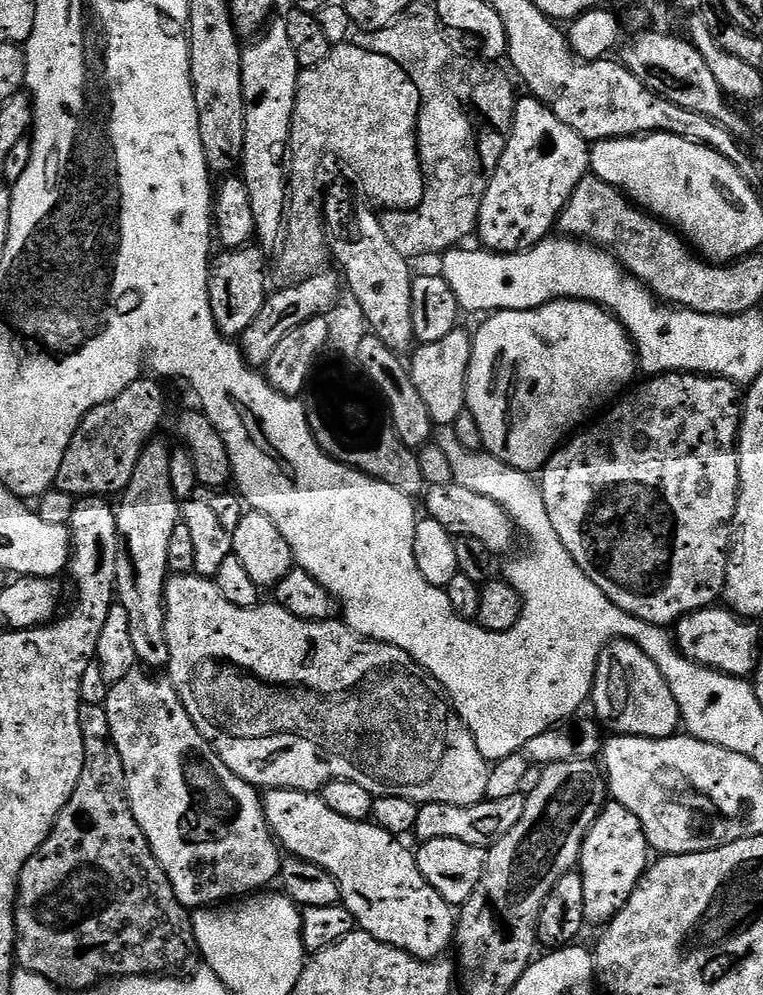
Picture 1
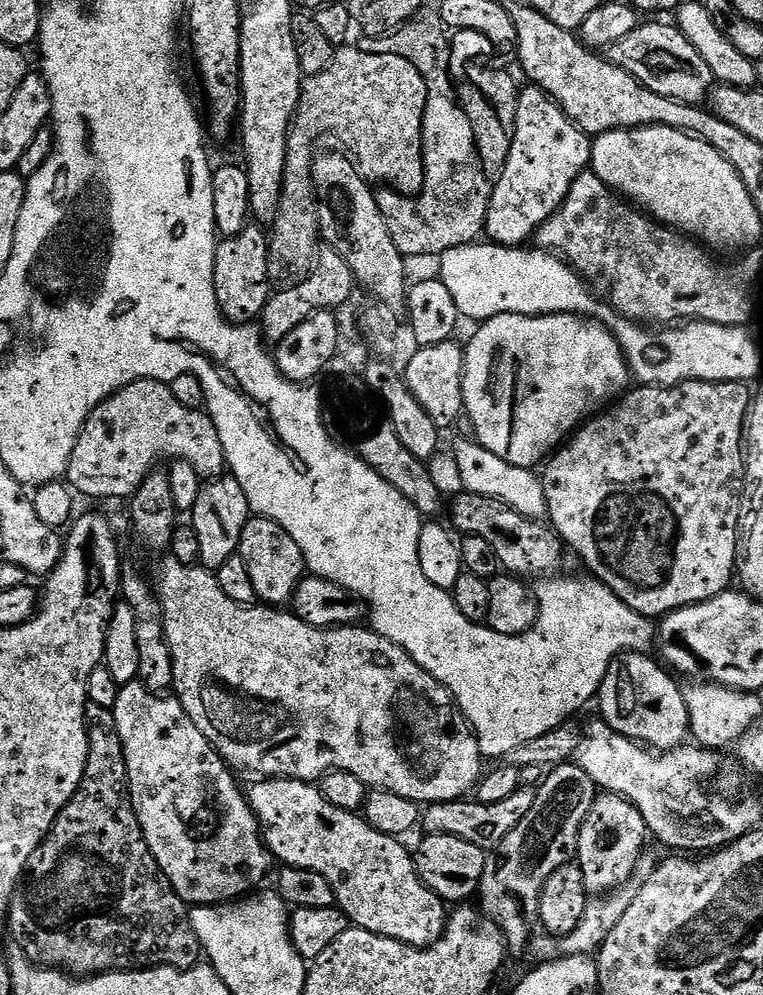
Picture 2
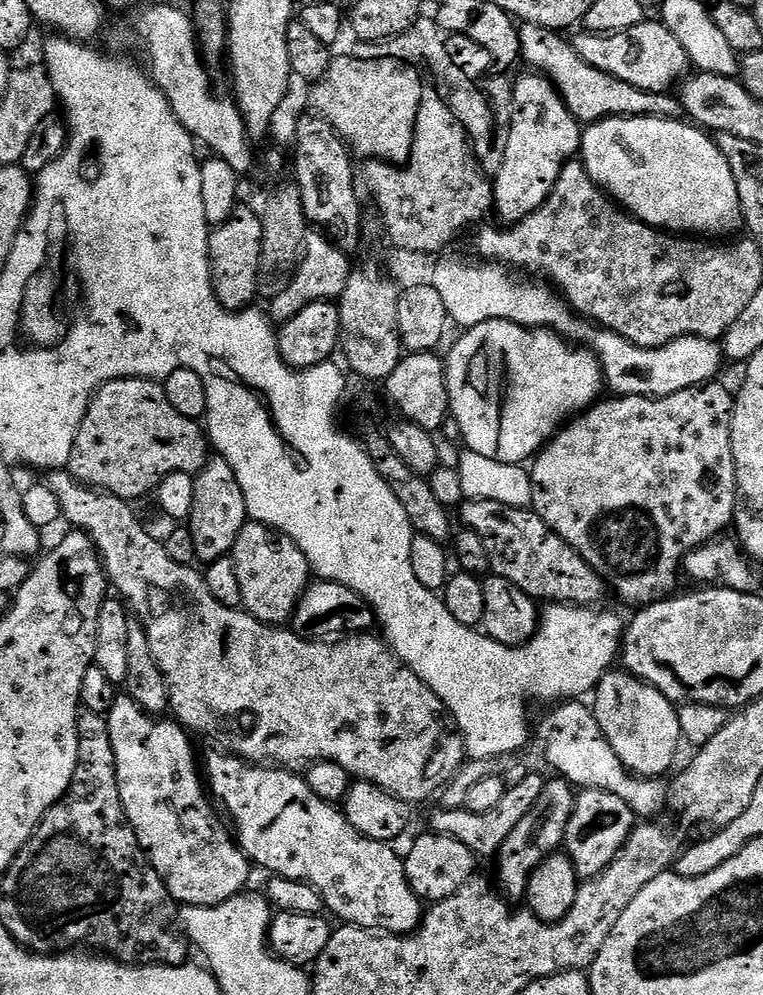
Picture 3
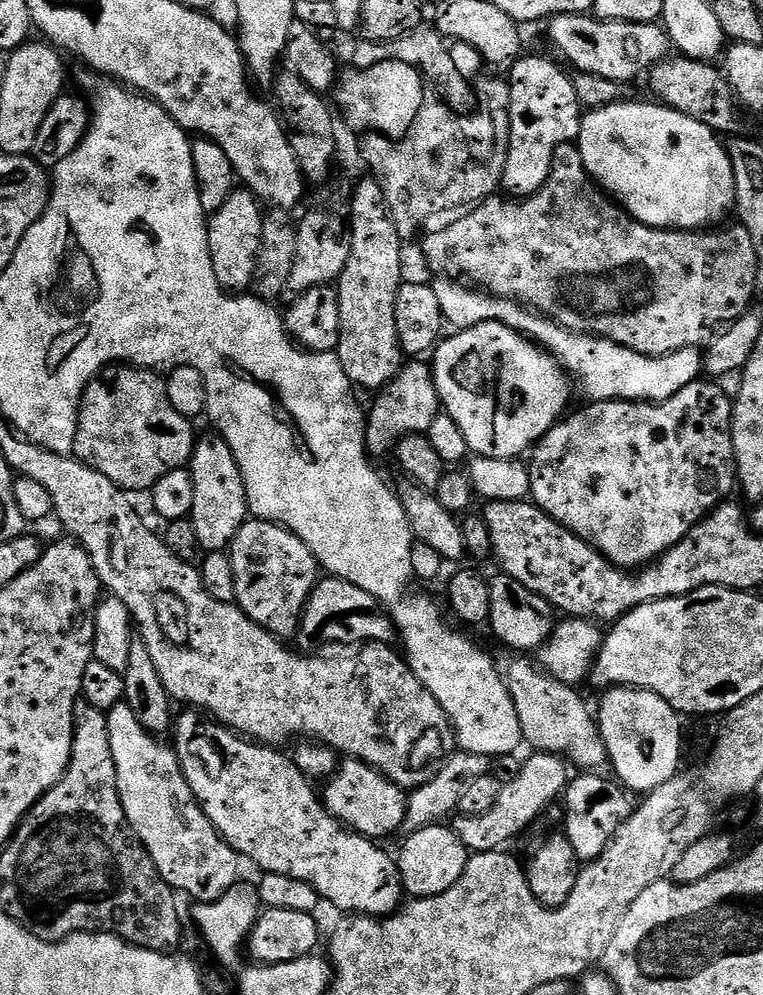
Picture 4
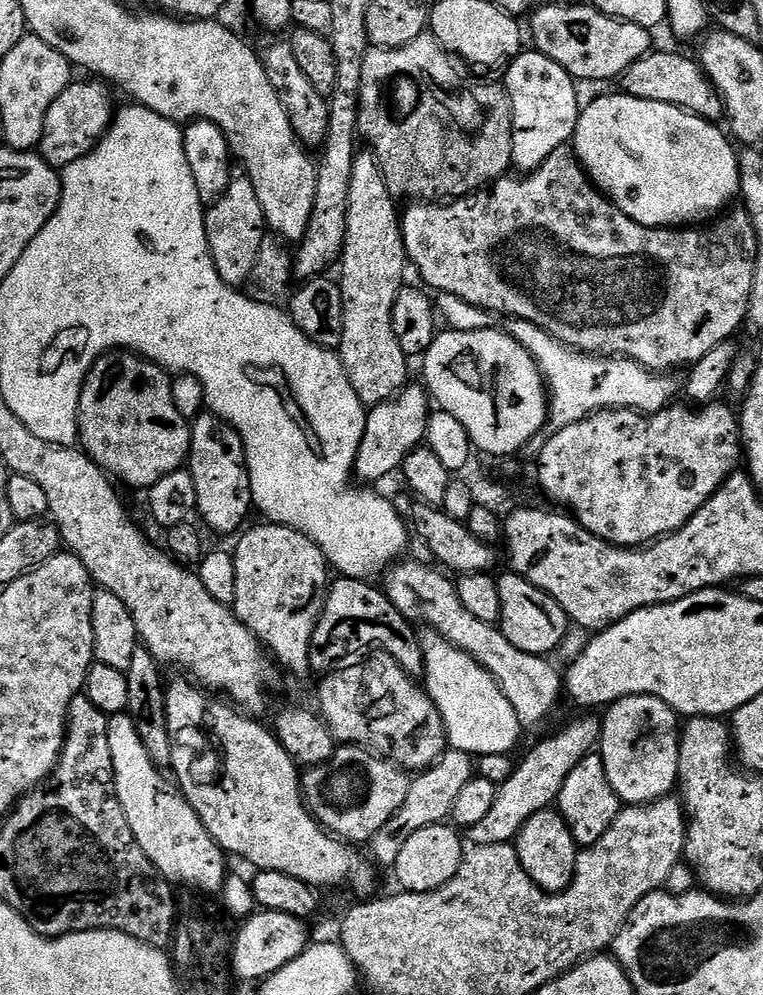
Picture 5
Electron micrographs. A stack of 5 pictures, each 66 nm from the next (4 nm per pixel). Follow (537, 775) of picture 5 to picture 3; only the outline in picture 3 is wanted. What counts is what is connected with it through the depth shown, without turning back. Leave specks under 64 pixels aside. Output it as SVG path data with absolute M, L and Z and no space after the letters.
M531 774L523 779L518 786L505 787L502 802L498 802L498 806L494 806L494 810L486 810L482 814L474 814L469 808L465 807L441 807L440 812L436 812L432 816L431 831L435 835L449 836L458 842L462 842L462 846L466 846L477 858L495 857L500 851L502 842L506 842L506 838L510 838L514 826L518 826L518 822L522 822L522 818L526 818L526 814L530 814L534 802L538 802L538 798L542 794L545 783L545 777Z

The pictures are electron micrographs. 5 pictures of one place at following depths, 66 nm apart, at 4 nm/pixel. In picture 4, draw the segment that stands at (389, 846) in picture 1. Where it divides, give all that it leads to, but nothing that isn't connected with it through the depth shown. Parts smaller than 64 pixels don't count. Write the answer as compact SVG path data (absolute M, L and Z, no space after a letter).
M184 710L184 713L182 713L181 716L179 713L178 719L175 721L175 724L174 724L174 733L176 732L176 741L174 741L176 756L179 757L180 759L180 768L183 769L184 777L186 778L188 785L190 786L192 793L194 794L196 801L199 802L201 810L203 810L204 813L206 814L206 818L210 818L210 822L216 827L216 829L218 830L218 834L221 836L221 838L224 839L224 841L226 841L231 846L231 848L233 848L235 852L239 852L241 857L243 857L245 861L253 860L253 862L256 863L258 867L260 867L259 871L261 873L273 872L274 874L286 874L290 878L298 878L302 882L306 882L310 886L314 886L314 890L317 892L317 894L319 894L321 901L328 903L328 900L329 900L329 902L332 903L334 907L341 908L341 910L344 911L344 914L355 914L358 916L374 916L377 918L387 918L393 915L393 913L395 913L397 909L401 907L402 901L405 899L406 893L404 890L404 885L401 884L400 882L400 865L394 859L393 853L391 856L390 853L383 852L383 850L380 849L378 845L376 845L379 843L377 843L375 839L369 838L367 836L359 835L353 832L352 829L344 827L344 825L341 824L339 820L334 819L332 815L328 813L328 809L324 807L321 797L318 795L317 789L316 789L316 792L314 789L312 789L312 788L315 788L313 781L309 780L307 776L304 776L302 774L302 770L298 770L298 766L296 765L295 759L288 757L288 760L287 760L287 758L284 757L282 753L280 753L283 751L277 750L275 747L272 747L272 746L257 744L233 732L231 728L223 727L215 722L208 722L208 725L200 724L200 719L202 719L201 713L196 710Z

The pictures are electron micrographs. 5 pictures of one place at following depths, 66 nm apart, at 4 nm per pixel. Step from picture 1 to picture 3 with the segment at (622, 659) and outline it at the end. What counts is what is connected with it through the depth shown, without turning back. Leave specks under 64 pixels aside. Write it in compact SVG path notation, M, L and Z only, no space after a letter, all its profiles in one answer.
M627 670L604 673L594 693L594 711L602 734L629 773L645 778L660 778L672 764L682 745L680 713L677 705L663 696L652 684L639 680Z

